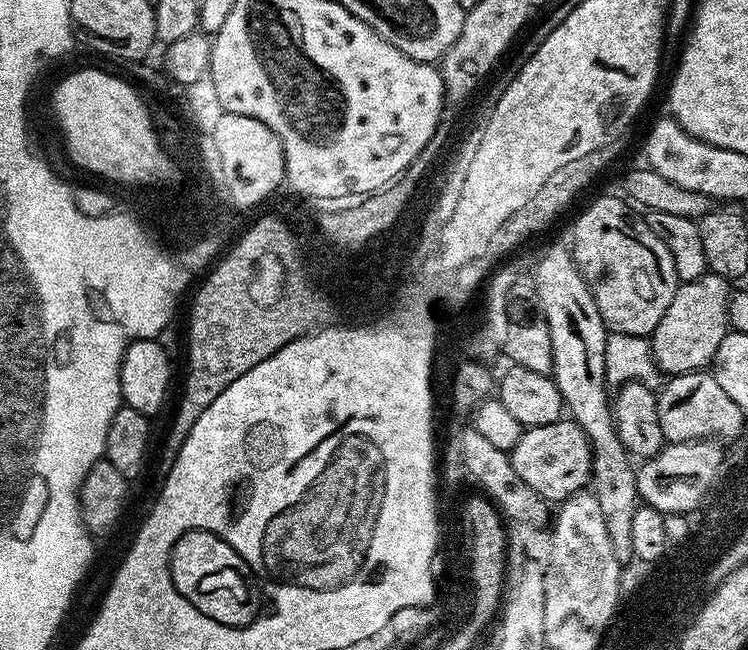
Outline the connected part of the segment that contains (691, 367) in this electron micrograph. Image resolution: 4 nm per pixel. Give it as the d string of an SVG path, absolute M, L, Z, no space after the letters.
M709 270L696 281L686 281L677 287L670 306L666 306L666 314L662 314L662 322L658 322L650 337L652 356L661 373L681 376L707 369L715 361L718 346L722 346L722 338L730 331L728 300L732 294L730 281Z

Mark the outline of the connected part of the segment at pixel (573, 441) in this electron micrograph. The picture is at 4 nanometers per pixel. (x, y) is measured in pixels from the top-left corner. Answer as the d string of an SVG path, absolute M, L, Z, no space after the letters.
M561 418L537 428L525 428L512 447L510 457L518 477L544 501L563 502L589 487L592 474L591 442L571 418Z

